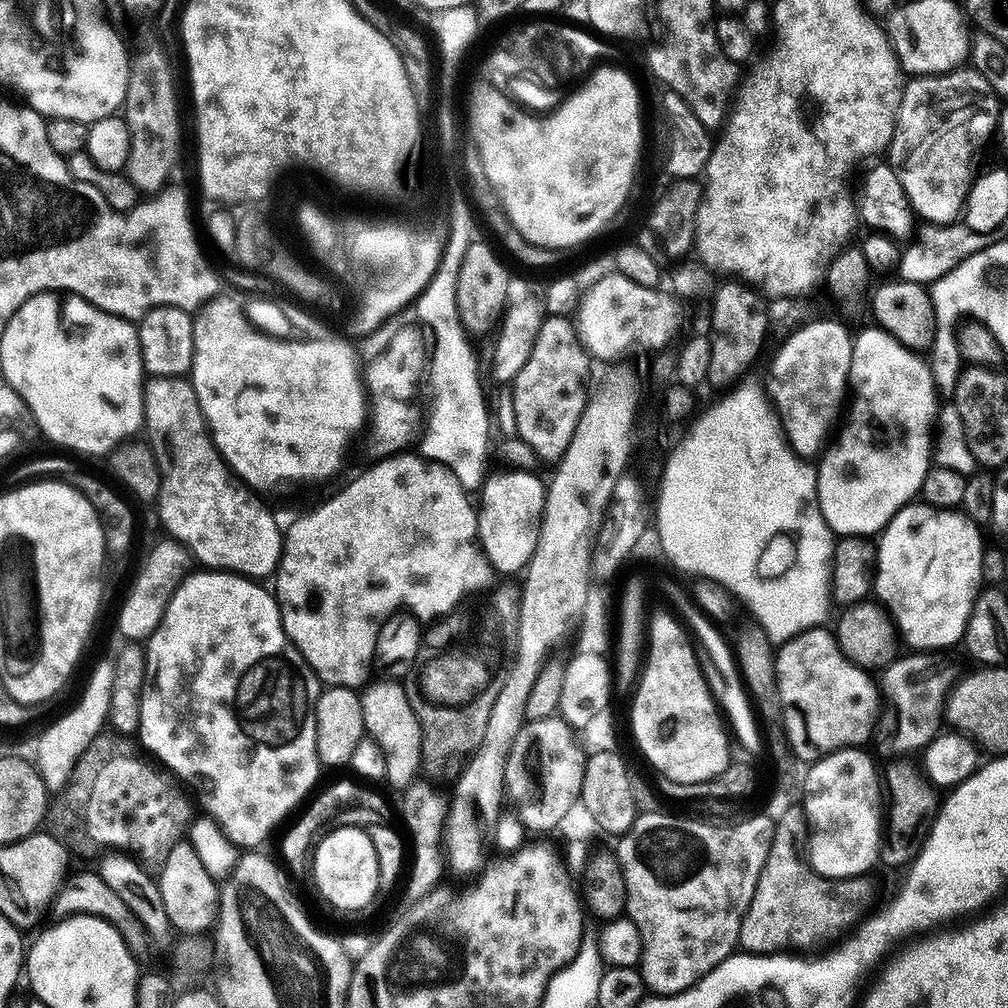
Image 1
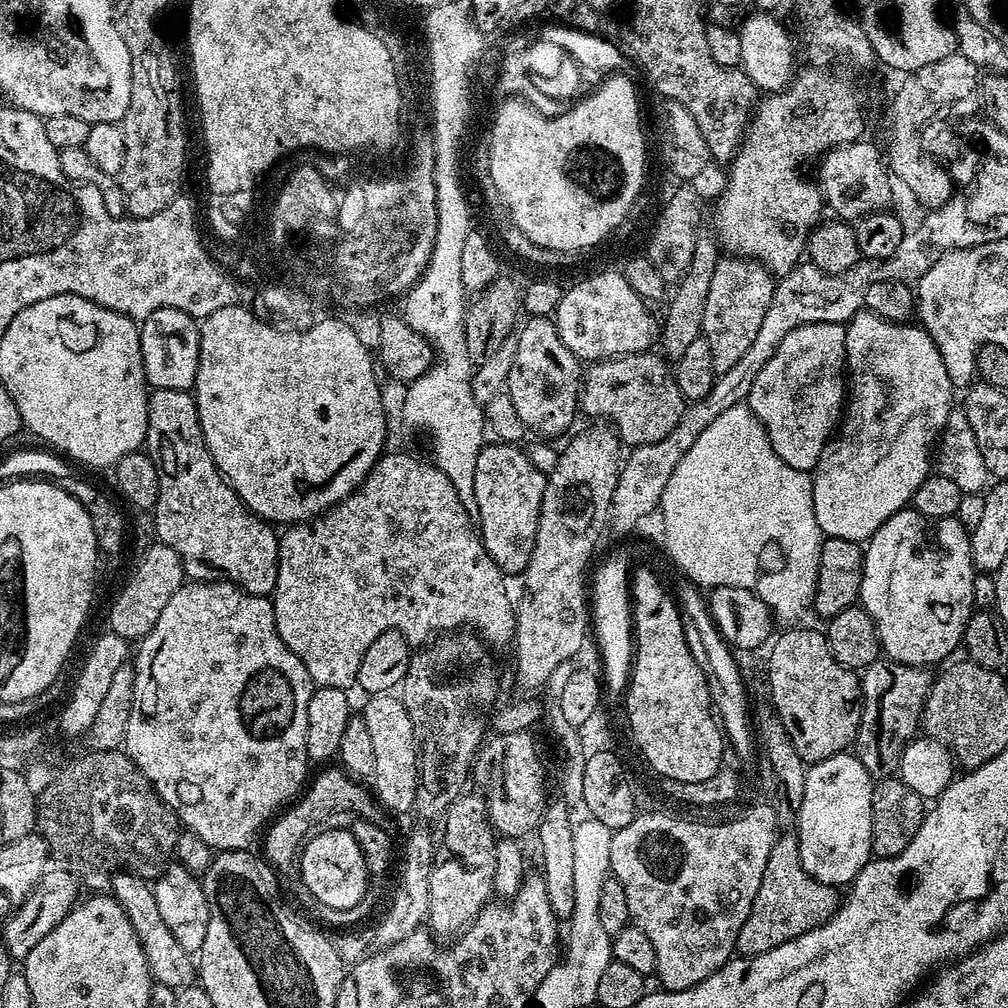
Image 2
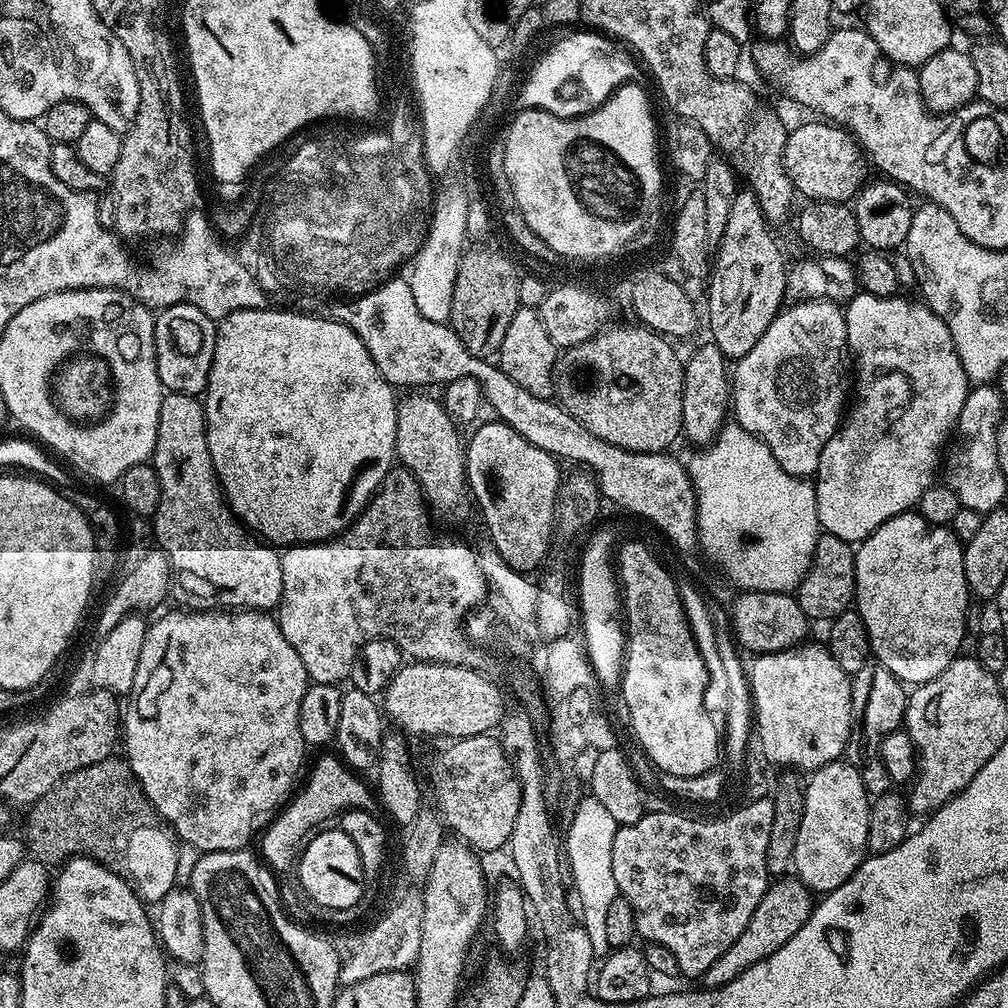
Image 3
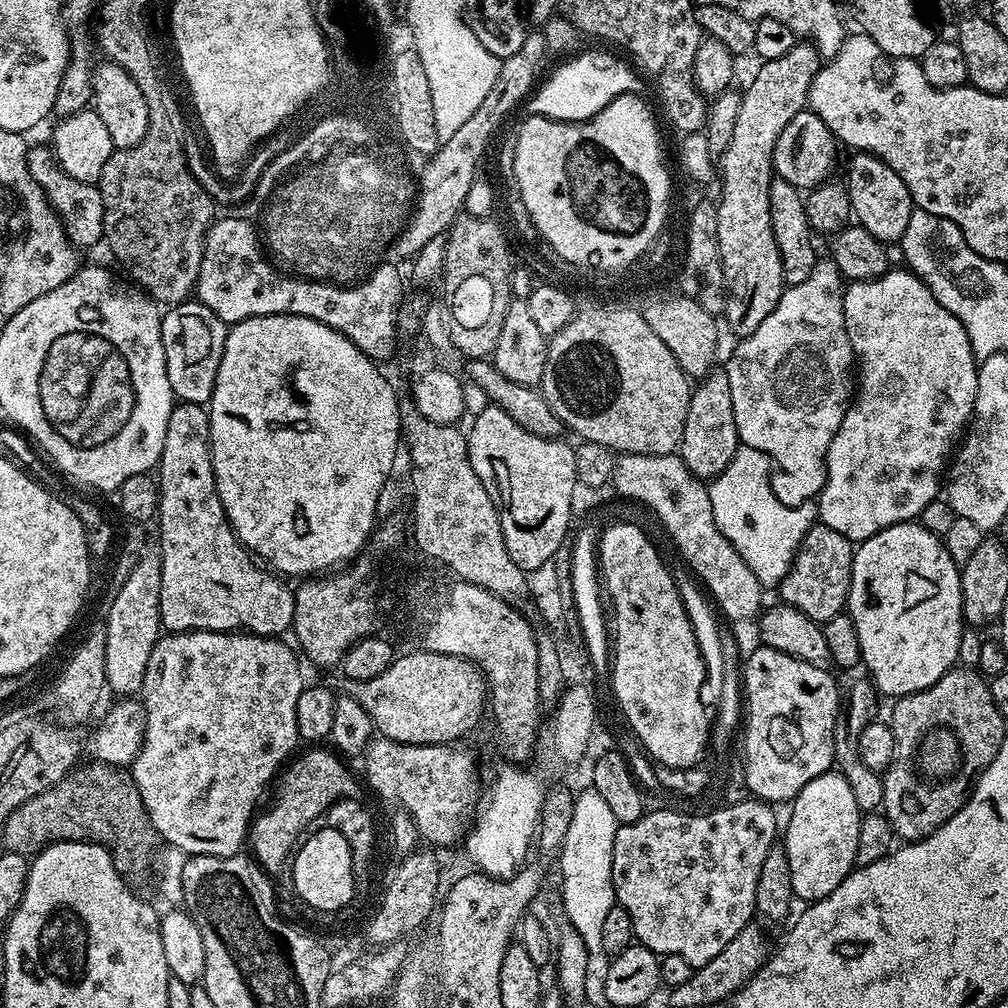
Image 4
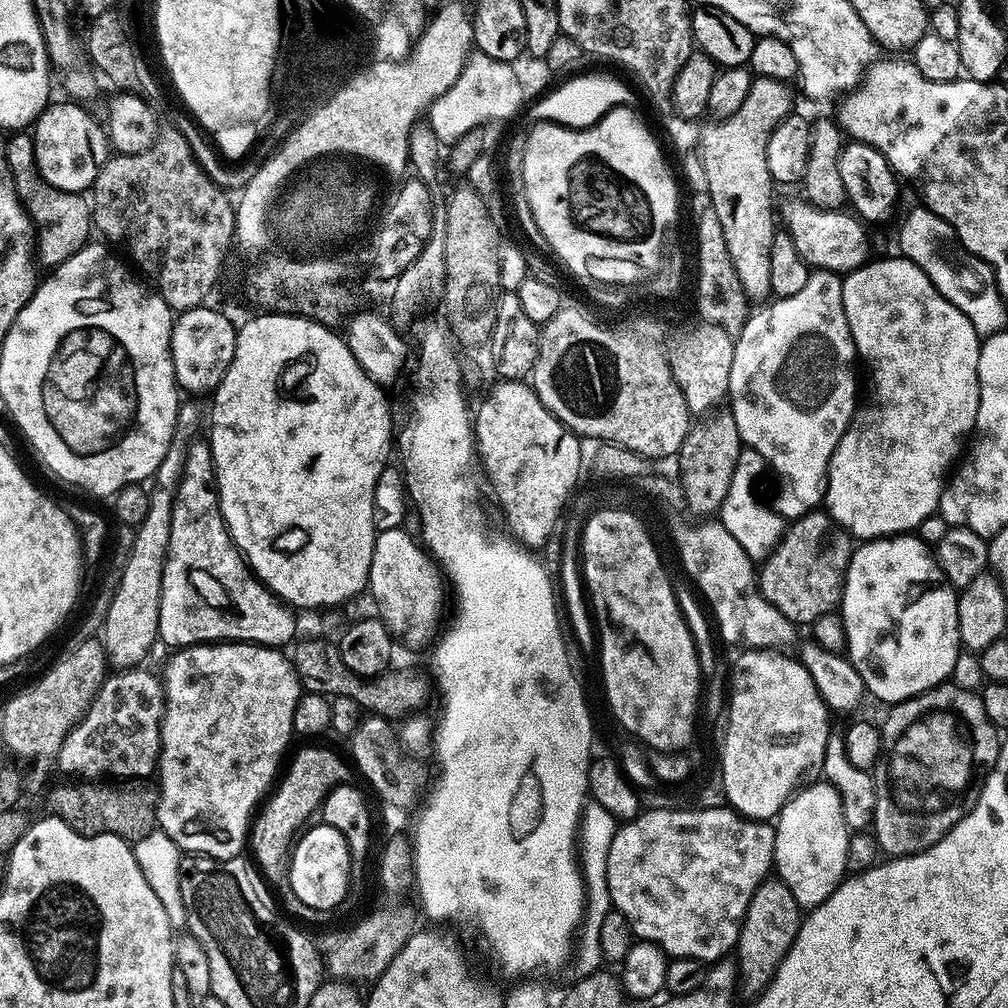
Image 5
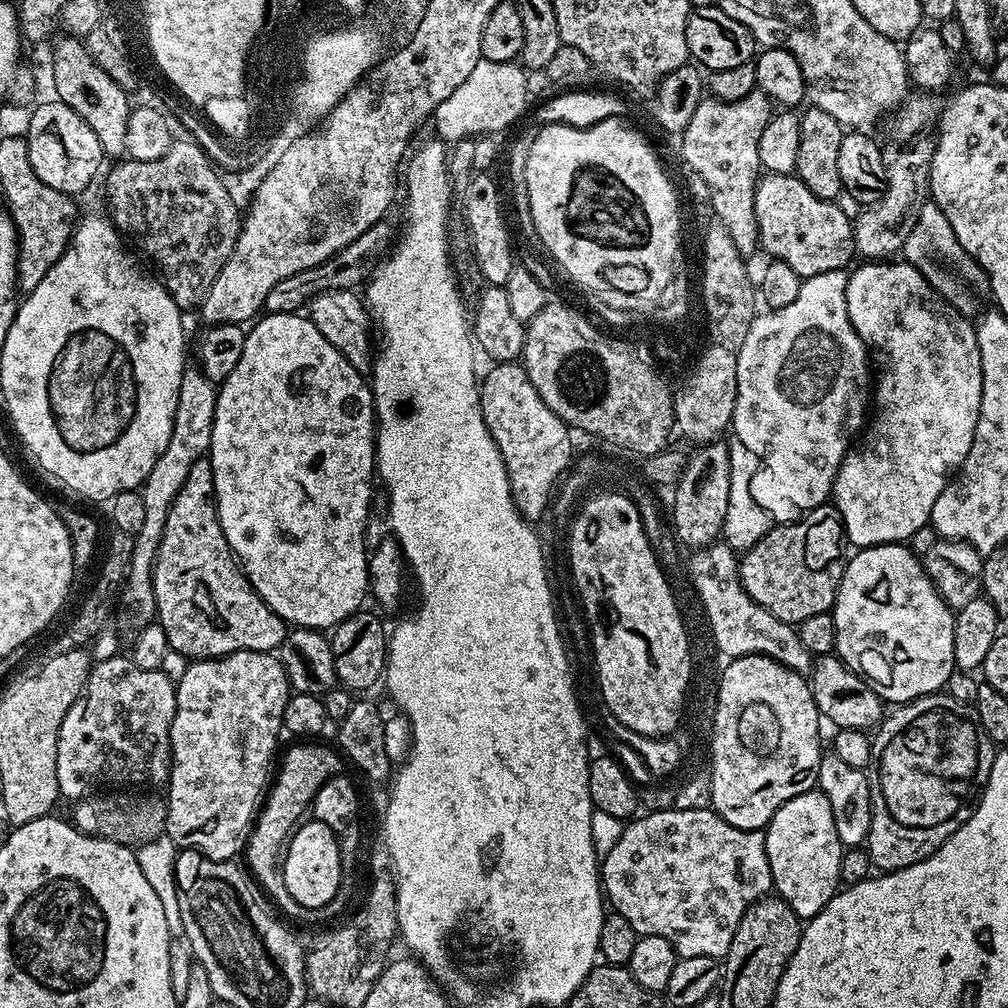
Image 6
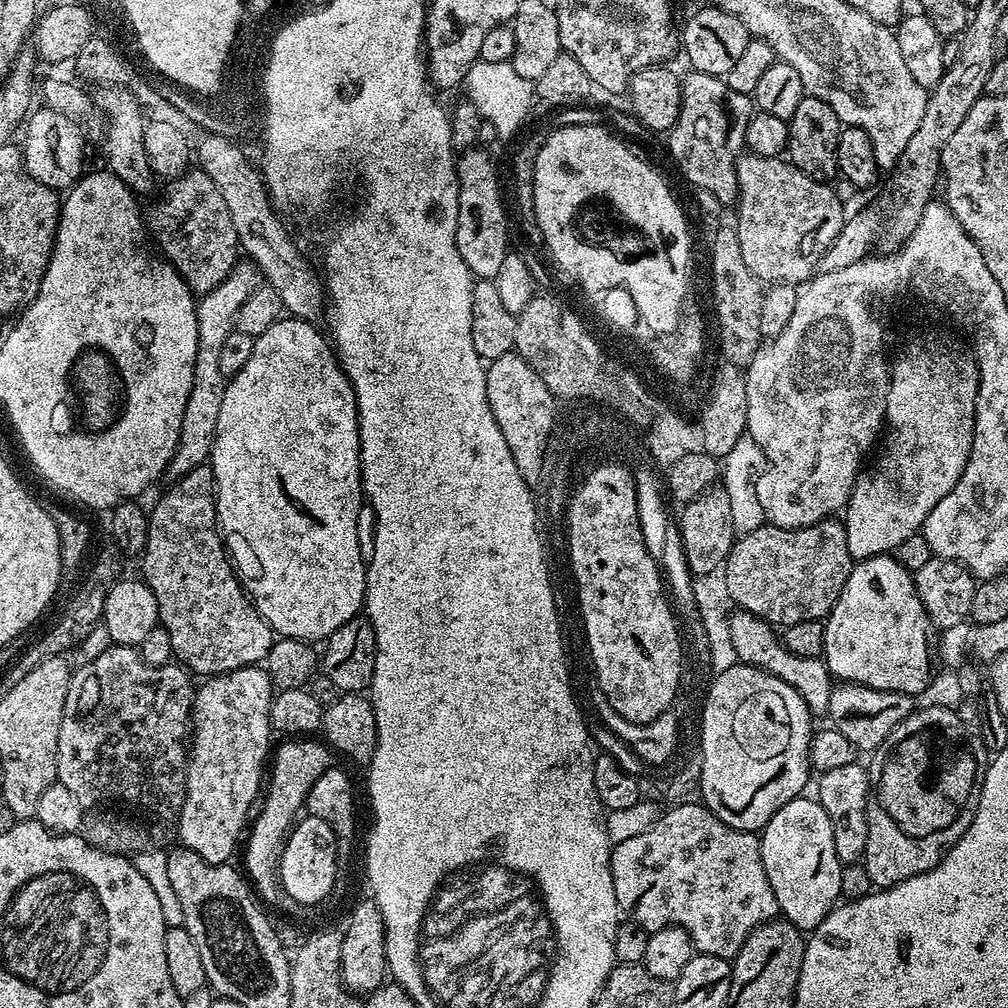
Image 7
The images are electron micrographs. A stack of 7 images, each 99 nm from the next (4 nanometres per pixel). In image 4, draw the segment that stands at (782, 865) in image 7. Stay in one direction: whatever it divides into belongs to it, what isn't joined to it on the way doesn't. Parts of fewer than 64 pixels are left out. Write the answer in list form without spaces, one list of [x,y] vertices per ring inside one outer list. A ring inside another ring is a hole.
[[[829,770],[806,782],[791,801],[788,829],[782,832],[782,847],[790,858],[790,882],[797,901],[815,902],[826,898],[857,867],[858,826],[862,815],[850,782],[839,770]]]

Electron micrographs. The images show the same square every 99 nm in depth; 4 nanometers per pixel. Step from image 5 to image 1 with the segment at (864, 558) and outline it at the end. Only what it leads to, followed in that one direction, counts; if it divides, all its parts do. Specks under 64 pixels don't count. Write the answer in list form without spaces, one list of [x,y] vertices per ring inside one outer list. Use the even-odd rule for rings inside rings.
[[[913,502],[905,504],[894,514],[891,522],[885,526],[884,531],[879,533],[878,547],[876,549],[876,579],[874,581],[874,596],[877,601],[887,610],[896,625],[898,636],[901,641],[909,644],[912,650],[948,650],[951,644],[959,645],[964,638],[964,631],[968,629],[968,619],[972,613],[972,607],[976,597],[982,591],[982,585],[985,583],[984,571],[982,570],[982,558],[986,541],[980,537],[981,525],[966,516],[963,511],[953,510],[951,508],[932,508],[923,502]]]

